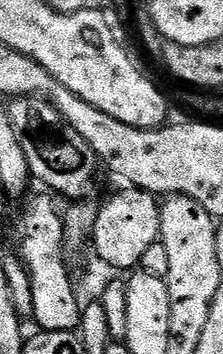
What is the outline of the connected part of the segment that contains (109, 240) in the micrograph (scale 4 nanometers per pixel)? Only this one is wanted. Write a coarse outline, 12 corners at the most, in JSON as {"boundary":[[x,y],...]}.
{"boundary":[[128,186],[100,204],[95,255],[135,269],[160,239],[161,201]]}

